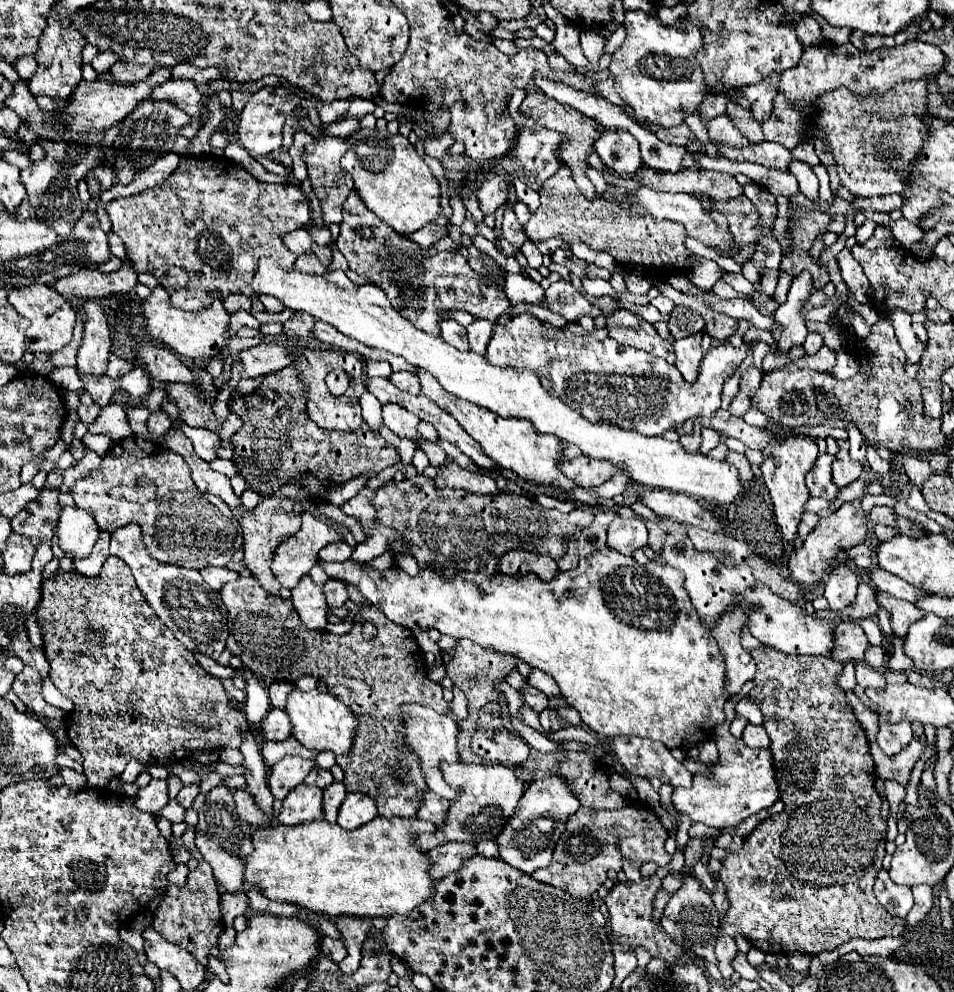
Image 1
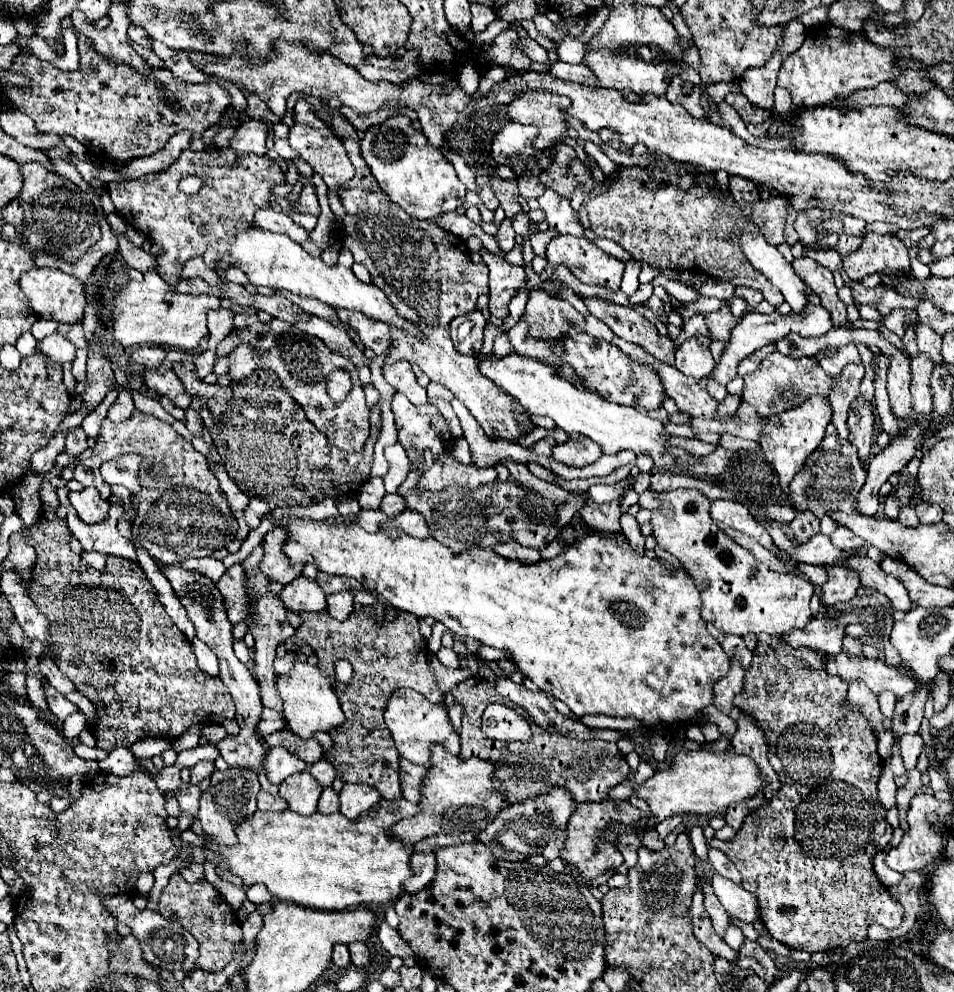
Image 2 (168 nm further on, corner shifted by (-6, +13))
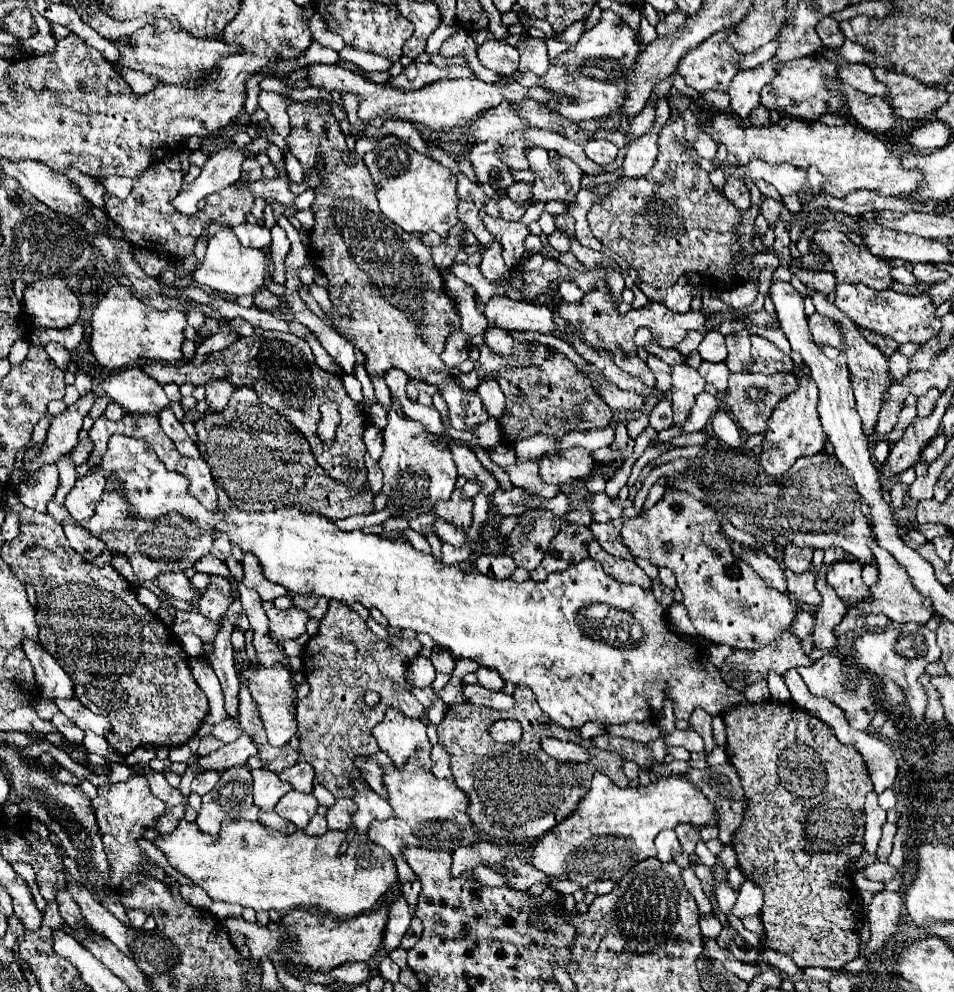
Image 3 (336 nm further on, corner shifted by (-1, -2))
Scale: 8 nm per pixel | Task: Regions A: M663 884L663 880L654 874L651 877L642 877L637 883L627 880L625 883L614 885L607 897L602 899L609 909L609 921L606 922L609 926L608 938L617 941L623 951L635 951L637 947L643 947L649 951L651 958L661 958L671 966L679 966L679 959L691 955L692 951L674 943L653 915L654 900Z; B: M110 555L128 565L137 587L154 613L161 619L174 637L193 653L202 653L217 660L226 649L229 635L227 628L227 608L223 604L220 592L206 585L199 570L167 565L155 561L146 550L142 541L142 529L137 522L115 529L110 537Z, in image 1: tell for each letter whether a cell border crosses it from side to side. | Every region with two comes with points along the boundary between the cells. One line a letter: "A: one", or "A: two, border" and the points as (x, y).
A: one
B: one

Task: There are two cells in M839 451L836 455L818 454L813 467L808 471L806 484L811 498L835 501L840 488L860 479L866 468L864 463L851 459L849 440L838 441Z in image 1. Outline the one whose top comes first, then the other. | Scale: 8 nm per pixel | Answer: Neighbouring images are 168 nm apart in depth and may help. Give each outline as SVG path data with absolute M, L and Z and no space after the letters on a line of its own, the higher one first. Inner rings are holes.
M849 440L838 441L839 451L832 463L832 478L835 485L844 488L851 482L860 479L866 468L864 463L851 459L849 455Z
M829 453L818 454L813 467L808 471L806 484L811 498L824 499L825 501L835 501L839 495L840 487L835 485L832 478L832 463L835 462L836 455Z

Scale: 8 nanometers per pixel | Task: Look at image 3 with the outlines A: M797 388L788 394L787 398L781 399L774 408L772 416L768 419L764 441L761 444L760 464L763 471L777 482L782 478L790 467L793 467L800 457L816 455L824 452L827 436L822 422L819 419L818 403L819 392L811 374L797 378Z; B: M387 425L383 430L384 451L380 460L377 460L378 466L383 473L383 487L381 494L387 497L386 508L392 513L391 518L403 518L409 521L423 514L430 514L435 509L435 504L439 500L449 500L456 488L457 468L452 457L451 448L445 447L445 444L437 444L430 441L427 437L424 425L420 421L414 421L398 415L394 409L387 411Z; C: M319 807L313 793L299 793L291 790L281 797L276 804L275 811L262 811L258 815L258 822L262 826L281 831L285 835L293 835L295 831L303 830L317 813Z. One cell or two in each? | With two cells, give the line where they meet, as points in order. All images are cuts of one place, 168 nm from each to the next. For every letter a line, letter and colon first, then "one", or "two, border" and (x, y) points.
A: one
B: one
C: two, border (274, 811), (283, 818), (286, 818), (298, 829)

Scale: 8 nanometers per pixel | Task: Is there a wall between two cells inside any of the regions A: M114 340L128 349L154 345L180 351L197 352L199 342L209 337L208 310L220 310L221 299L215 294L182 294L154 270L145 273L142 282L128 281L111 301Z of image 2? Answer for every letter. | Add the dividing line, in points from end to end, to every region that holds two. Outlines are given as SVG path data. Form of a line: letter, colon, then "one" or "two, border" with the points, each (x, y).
A: one

